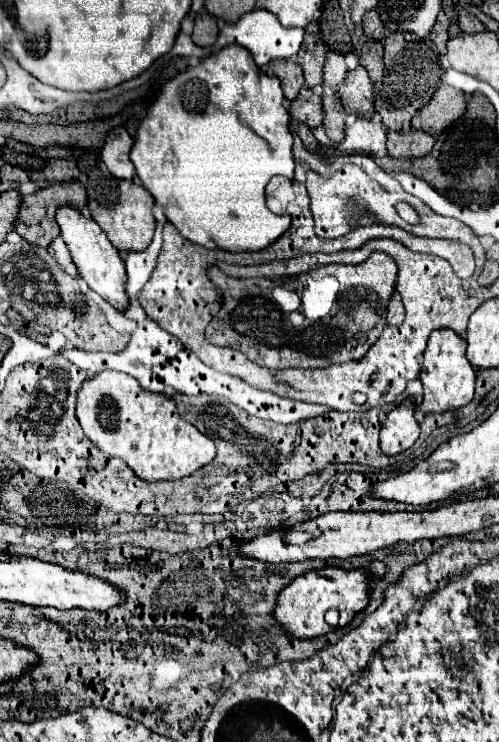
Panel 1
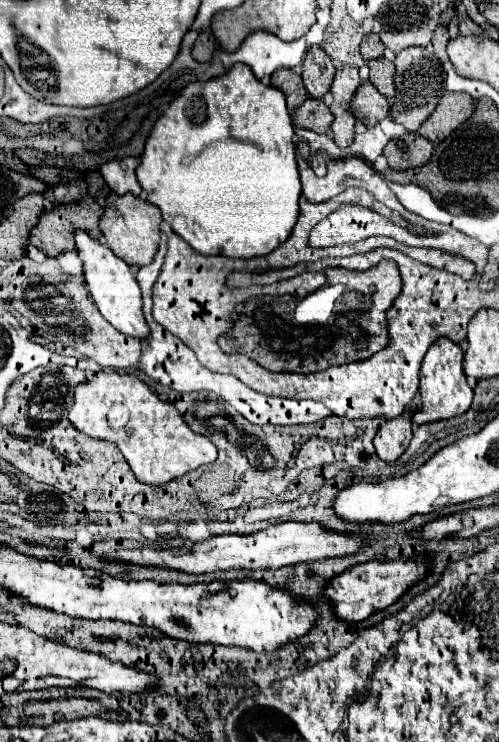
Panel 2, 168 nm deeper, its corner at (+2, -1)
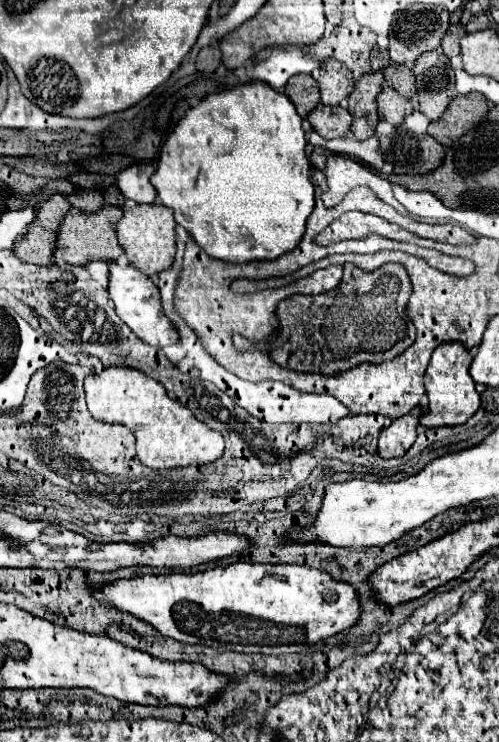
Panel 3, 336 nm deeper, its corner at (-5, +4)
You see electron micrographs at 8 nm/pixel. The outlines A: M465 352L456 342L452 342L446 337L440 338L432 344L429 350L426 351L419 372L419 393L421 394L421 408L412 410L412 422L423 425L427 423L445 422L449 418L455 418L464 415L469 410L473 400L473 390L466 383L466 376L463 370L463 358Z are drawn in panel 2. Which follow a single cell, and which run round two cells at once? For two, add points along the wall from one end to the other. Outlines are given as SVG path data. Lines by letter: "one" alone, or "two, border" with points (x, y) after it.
A: one

